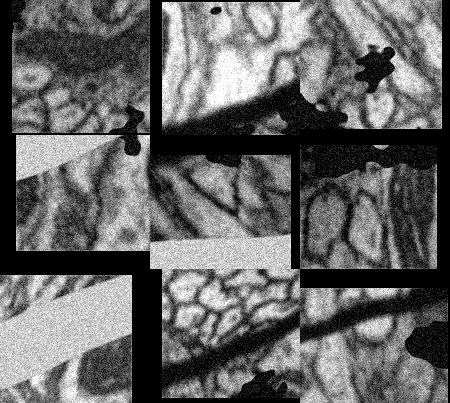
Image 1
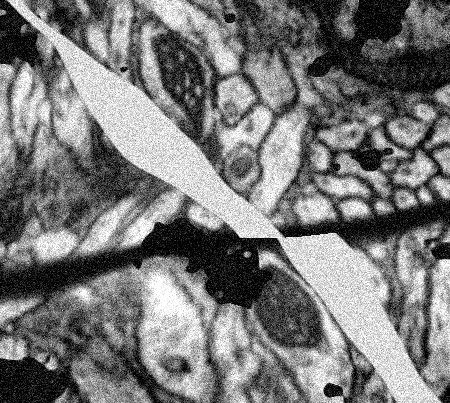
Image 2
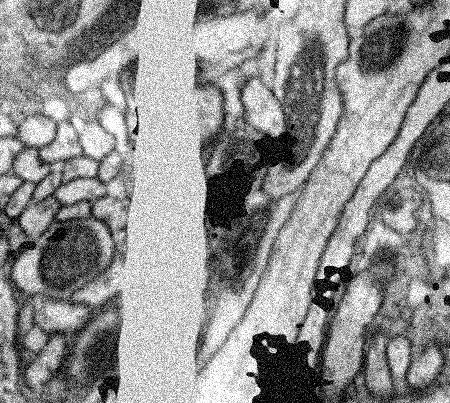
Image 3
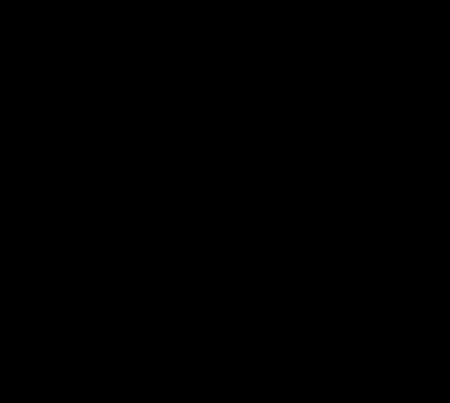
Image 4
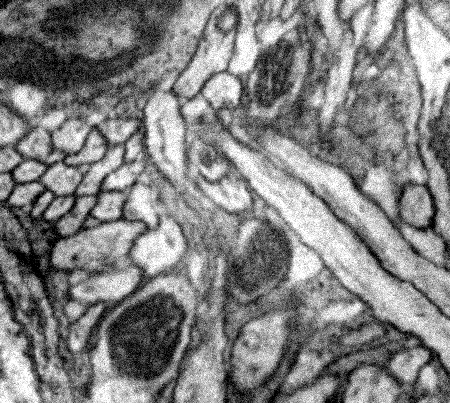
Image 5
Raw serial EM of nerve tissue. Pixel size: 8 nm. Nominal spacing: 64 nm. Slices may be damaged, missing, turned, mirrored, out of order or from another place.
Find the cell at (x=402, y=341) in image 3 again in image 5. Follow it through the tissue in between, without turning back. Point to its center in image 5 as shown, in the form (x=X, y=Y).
(x=405, y=365)

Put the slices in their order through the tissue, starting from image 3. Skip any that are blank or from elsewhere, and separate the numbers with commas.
3, 1, 2, 5

